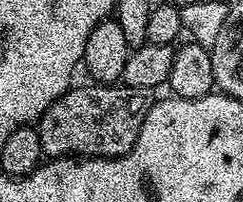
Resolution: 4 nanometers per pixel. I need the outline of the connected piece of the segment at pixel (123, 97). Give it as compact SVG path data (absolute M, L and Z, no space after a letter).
M88 83L71 87L47 111L41 120L36 122L35 128L39 135L41 152L46 158L54 157L122 157L135 147L135 139L139 139L139 131L143 127L143 119L147 115L151 104L151 97L144 89L122 87L117 83Z

